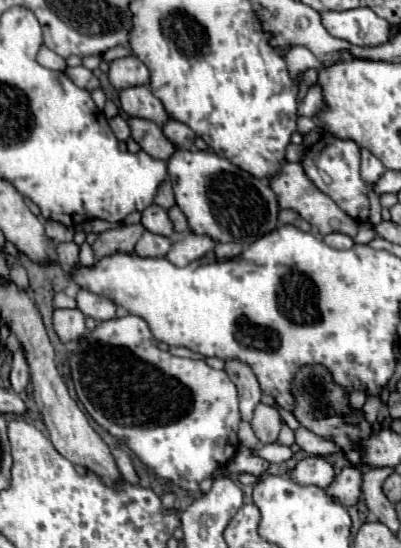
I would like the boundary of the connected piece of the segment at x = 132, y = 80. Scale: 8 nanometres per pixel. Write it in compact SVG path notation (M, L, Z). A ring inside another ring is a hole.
M128 56L110 62L108 78L116 90L126 90L134 86L146 86L150 82L150 70L136 56Z

